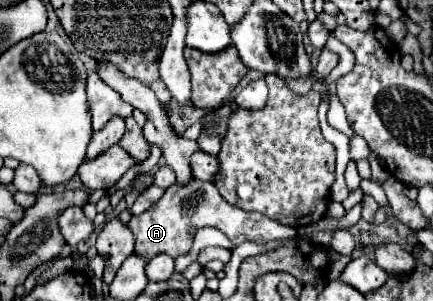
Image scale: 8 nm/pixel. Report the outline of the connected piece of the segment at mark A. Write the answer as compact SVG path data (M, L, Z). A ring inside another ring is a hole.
M192 180L188 184L180 184L180 182L172 184L164 192L164 196L156 202L156 206L152 206L140 216L132 216L128 226L136 238L136 254L144 260L150 260L158 254L168 254L174 258L180 254L186 254L194 242L194 234L190 232L192 228L196 230L204 226L218 228L230 238L234 246L242 244L244 240L268 242L268 240L278 240L278 238L294 238L298 234L298 230L292 226L280 226L280 222L274 222L264 214L244 212L228 204L216 190L214 182L200 182L200 180Z

